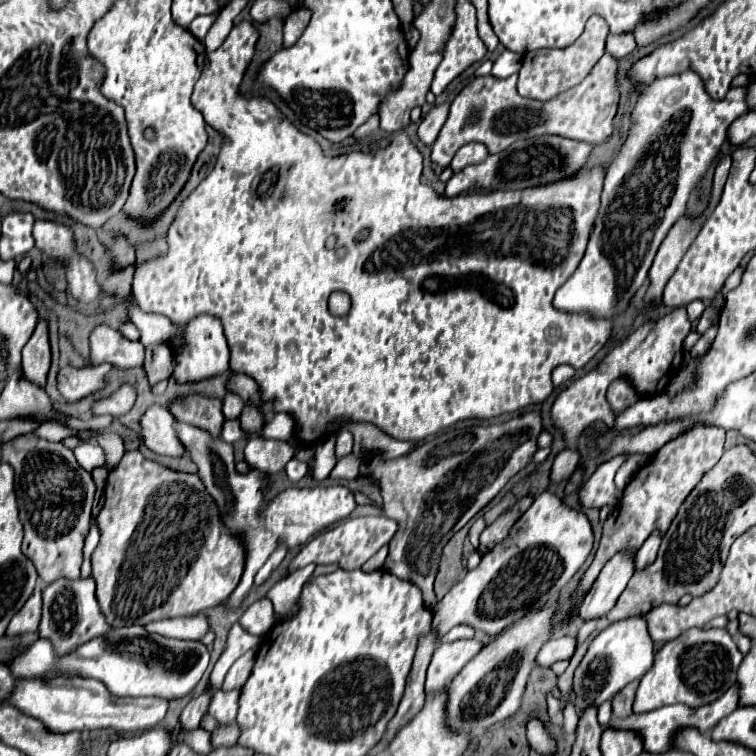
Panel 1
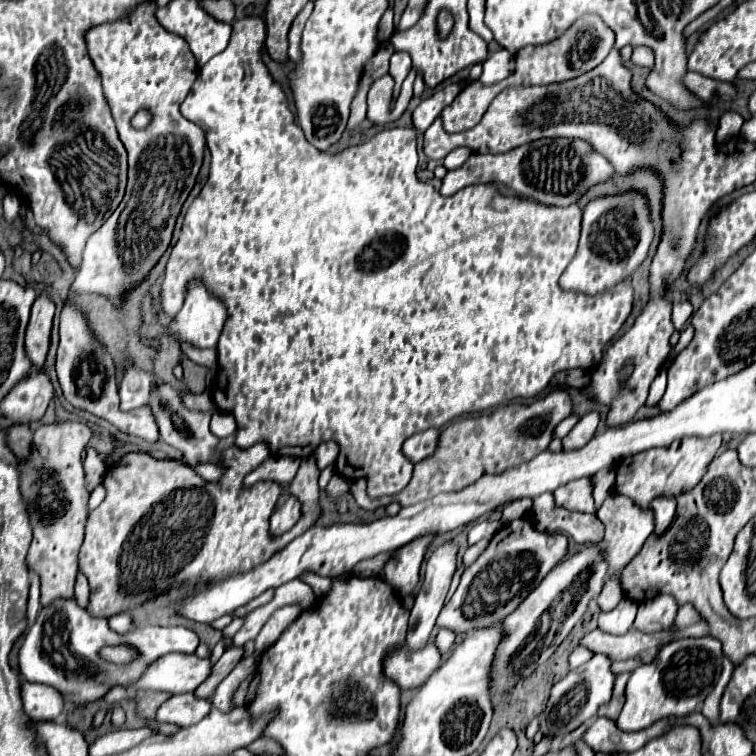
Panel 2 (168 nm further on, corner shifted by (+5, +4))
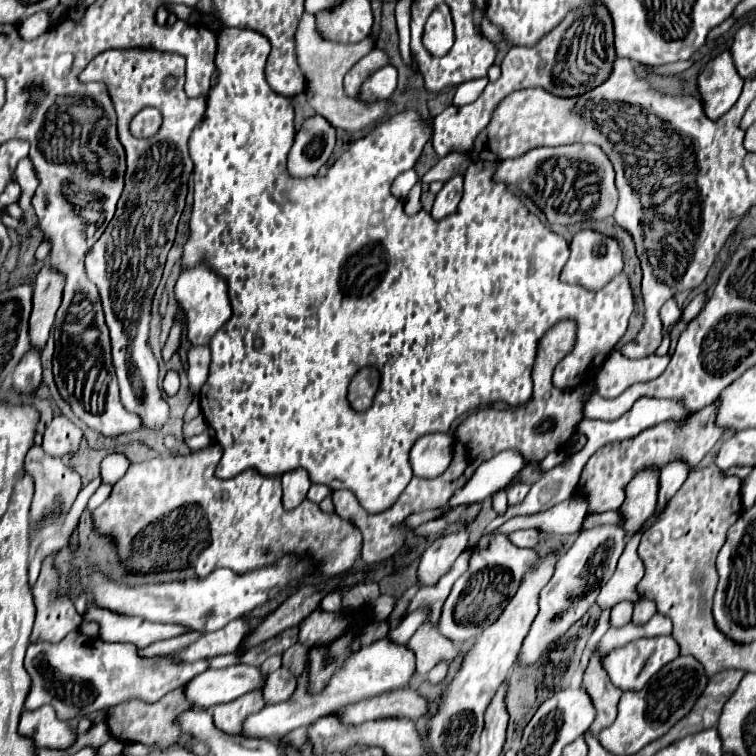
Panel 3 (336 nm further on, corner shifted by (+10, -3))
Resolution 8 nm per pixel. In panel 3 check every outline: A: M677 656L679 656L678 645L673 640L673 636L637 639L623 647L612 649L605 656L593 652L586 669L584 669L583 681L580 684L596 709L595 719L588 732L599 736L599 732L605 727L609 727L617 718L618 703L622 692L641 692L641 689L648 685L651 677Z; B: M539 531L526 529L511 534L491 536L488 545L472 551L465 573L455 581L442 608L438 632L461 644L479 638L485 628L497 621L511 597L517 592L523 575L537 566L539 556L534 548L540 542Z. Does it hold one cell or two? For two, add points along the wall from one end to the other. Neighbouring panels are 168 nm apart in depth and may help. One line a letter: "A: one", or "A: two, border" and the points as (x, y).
A: two, border (603, 656), (602, 664), (607, 676), (622, 691)
B: two, border (507, 534), (508, 538), (518, 546), (522, 548), (531, 547), (533, 549)

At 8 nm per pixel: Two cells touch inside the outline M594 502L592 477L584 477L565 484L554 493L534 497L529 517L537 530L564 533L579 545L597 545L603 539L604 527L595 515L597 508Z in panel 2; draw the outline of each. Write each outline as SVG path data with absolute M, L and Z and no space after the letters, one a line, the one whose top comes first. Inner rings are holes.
M592 477L577 479L565 484L553 493L556 506L576 511L595 514Z
M553 493L534 497L529 517L537 530L564 533L579 545L597 545L603 539L604 527L595 514L556 506Z

